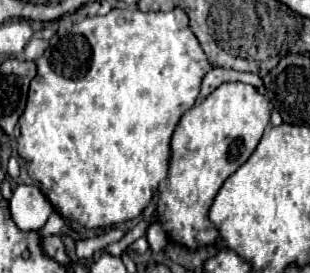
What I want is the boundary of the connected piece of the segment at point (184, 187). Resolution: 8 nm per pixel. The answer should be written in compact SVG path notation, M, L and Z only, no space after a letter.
M243 82L221 84L181 116L171 138L169 176L157 202L157 218L175 242L191 250L219 244L219 232L211 228L207 212L223 182L255 152L269 126L269 116L271 108L265 96Z

